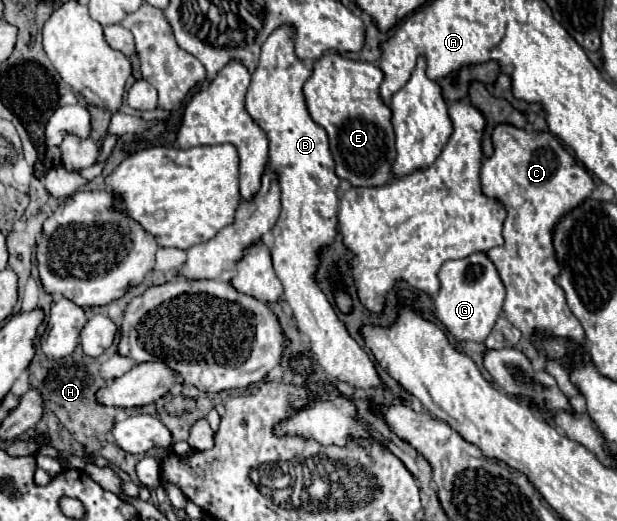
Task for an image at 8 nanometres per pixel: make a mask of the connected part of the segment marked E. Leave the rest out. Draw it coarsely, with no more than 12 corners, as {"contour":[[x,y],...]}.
{"contour":[[331,51],[303,85],[353,187],[393,181],[385,73]]}

